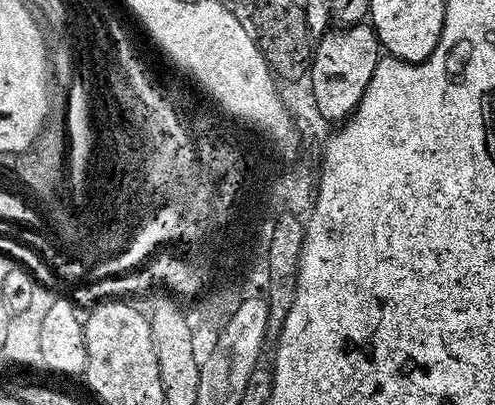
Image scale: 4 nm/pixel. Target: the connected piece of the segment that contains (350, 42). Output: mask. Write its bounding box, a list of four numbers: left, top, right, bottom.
[308,23,382,122]

